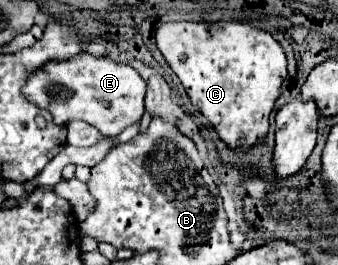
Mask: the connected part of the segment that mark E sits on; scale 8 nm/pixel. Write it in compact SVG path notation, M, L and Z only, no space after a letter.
M81 52L71 60L51 60L37 68L25 82L23 94L29 102L51 112L57 124L71 120L85 120L95 126L103 136L117 136L127 126L141 120L145 108L145 80L129 64L113 62L109 58L97 58Z

